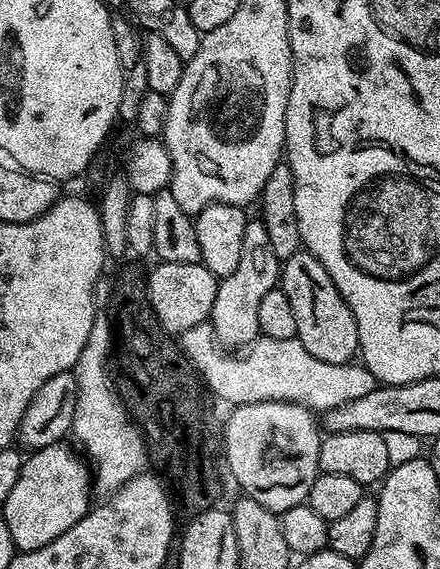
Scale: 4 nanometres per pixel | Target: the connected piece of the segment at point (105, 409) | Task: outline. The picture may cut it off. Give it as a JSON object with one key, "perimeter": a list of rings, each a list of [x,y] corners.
{"perimeter":[[[96,309],[95,327],[89,332],[89,340],[85,340],[85,348],[81,348],[81,356],[73,368],[73,373],[77,380],[77,388],[79,389],[79,399],[77,400],[77,408],[73,416],[71,434],[73,438],[76,438],[87,449],[88,455],[86,454],[86,457],[88,459],[95,458],[95,466],[93,462],[94,489],[96,491],[107,490],[106,492],[114,492],[123,486],[130,478],[139,474],[148,461],[147,447],[143,441],[142,433],[115,392],[113,378],[109,373],[109,355],[112,353],[112,350],[113,323],[106,309]]]}

